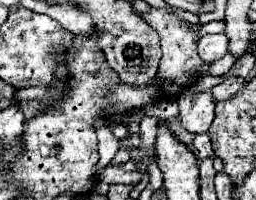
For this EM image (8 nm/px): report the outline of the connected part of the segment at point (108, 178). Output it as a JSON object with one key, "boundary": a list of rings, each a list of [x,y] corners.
{"boundary":[[[108,165],[98,176],[107,184],[137,184],[141,180],[141,172],[127,172],[119,165]]]}

